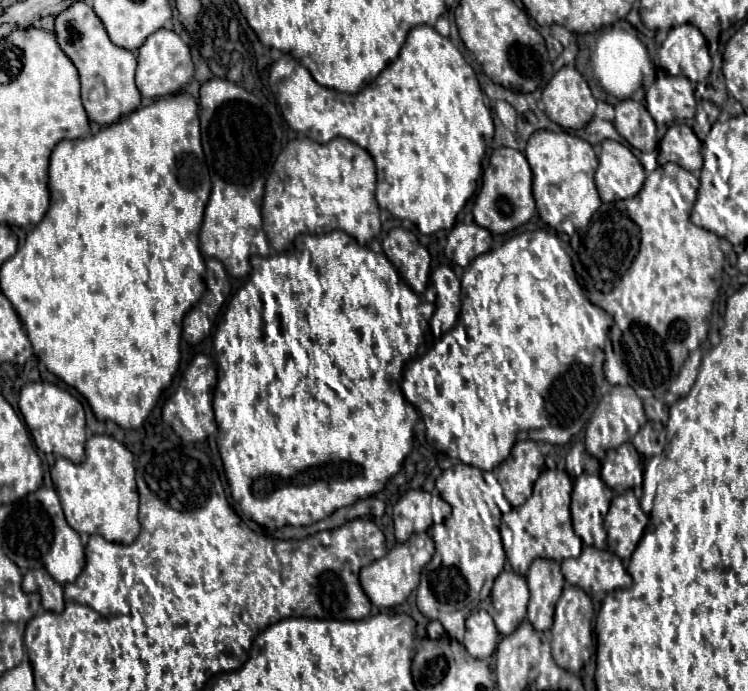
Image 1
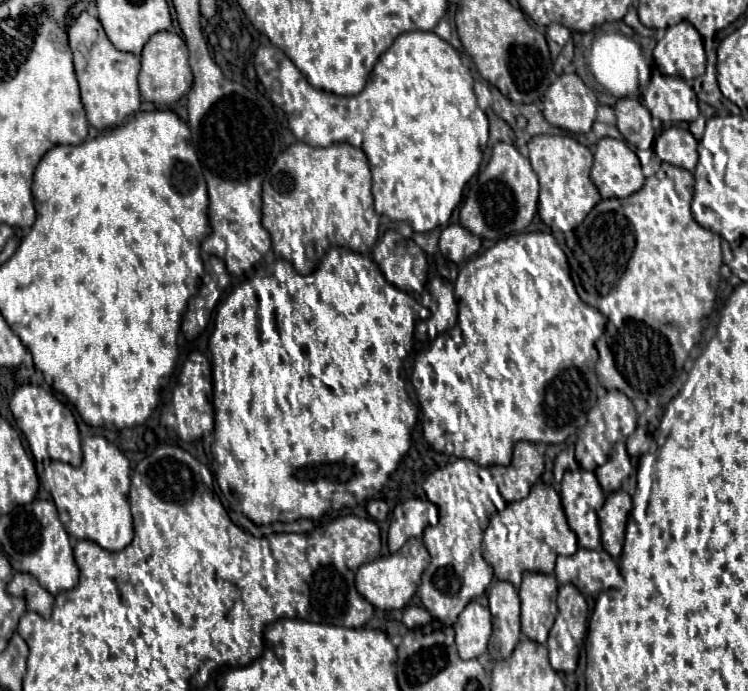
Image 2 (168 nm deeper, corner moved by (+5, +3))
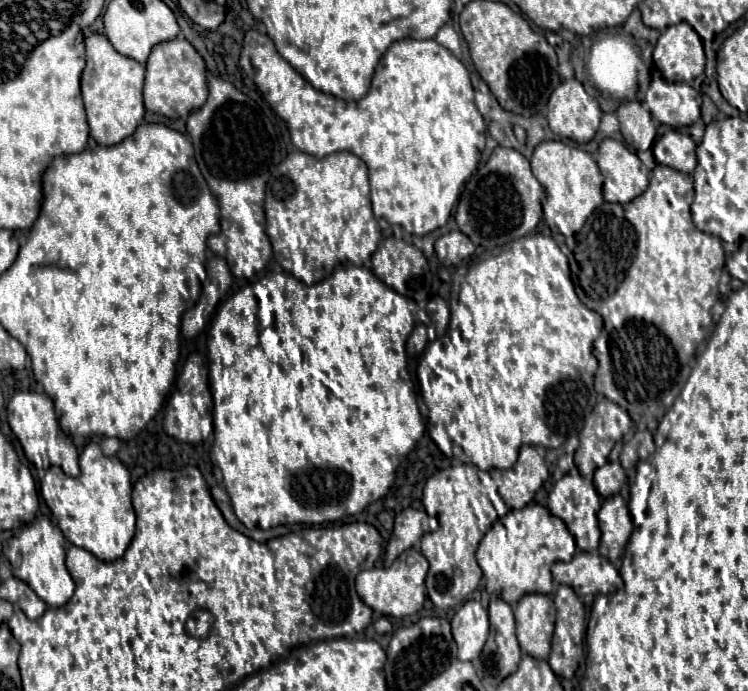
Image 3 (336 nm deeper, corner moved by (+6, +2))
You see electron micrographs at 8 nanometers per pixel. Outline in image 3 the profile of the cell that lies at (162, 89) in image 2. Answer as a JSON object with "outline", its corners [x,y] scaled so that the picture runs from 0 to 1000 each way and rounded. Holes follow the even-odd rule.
{"outline":[[[235,52],[233,58],[214,61],[203,69],[201,84],[195,90],[193,119],[195,159],[225,171],[249,171],[257,159],[262,159],[262,153],[273,151],[275,139],[278,139],[275,93],[246,52]]]}

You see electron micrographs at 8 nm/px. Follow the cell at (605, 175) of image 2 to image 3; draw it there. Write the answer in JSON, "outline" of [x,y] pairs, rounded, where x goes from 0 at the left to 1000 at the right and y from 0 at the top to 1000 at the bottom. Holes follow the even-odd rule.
{"outline":[[[810,200],[802,205],[799,243],[807,255],[805,281],[810,292],[837,295],[856,284],[866,269],[866,249],[856,229],[842,220],[832,205]]]}

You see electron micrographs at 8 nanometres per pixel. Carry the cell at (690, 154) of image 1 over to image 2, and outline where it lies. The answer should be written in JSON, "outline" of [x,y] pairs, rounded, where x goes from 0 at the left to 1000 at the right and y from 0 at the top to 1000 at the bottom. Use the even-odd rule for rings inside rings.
{"outline":[[[894,184],[878,198],[873,216],[884,233],[918,247],[926,247],[932,239],[932,204],[918,187]]]}

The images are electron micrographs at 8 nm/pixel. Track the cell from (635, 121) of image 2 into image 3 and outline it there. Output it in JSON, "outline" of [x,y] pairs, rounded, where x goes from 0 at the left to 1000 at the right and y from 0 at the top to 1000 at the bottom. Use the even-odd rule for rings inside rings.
{"outline":[[[853,145],[829,151],[824,168],[829,174],[829,191],[840,211],[845,211],[848,217],[872,214],[877,200],[877,179],[869,162],[864,162]]]}

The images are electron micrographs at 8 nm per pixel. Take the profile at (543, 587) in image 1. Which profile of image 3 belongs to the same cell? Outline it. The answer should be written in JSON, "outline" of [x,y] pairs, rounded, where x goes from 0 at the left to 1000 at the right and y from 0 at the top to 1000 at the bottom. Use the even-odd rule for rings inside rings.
{"outline":[[[703,860],[687,874],[690,920],[698,944],[714,952],[733,952],[741,915],[743,880],[733,860]]]}

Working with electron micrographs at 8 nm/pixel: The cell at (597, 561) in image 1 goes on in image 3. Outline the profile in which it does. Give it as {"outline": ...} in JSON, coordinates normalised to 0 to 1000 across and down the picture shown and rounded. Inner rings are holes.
{"outline":[[[770,799],[762,813],[743,813],[738,834],[746,845],[765,848],[775,865],[834,851],[829,829],[818,815],[789,799]]]}

